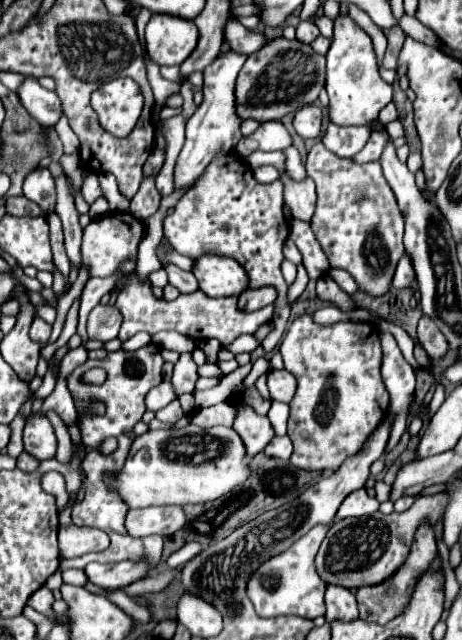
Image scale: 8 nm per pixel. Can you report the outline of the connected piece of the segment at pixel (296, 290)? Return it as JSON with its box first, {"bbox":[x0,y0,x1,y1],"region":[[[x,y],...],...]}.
{"bbox":[287,263,307,305],"region":[[[299,263],[297,265],[297,279],[287,289],[287,295],[289,295],[287,301],[289,301],[289,305],[293,305],[301,297],[301,293],[305,291],[305,287],[307,287],[307,271],[305,271],[303,263]]]}

